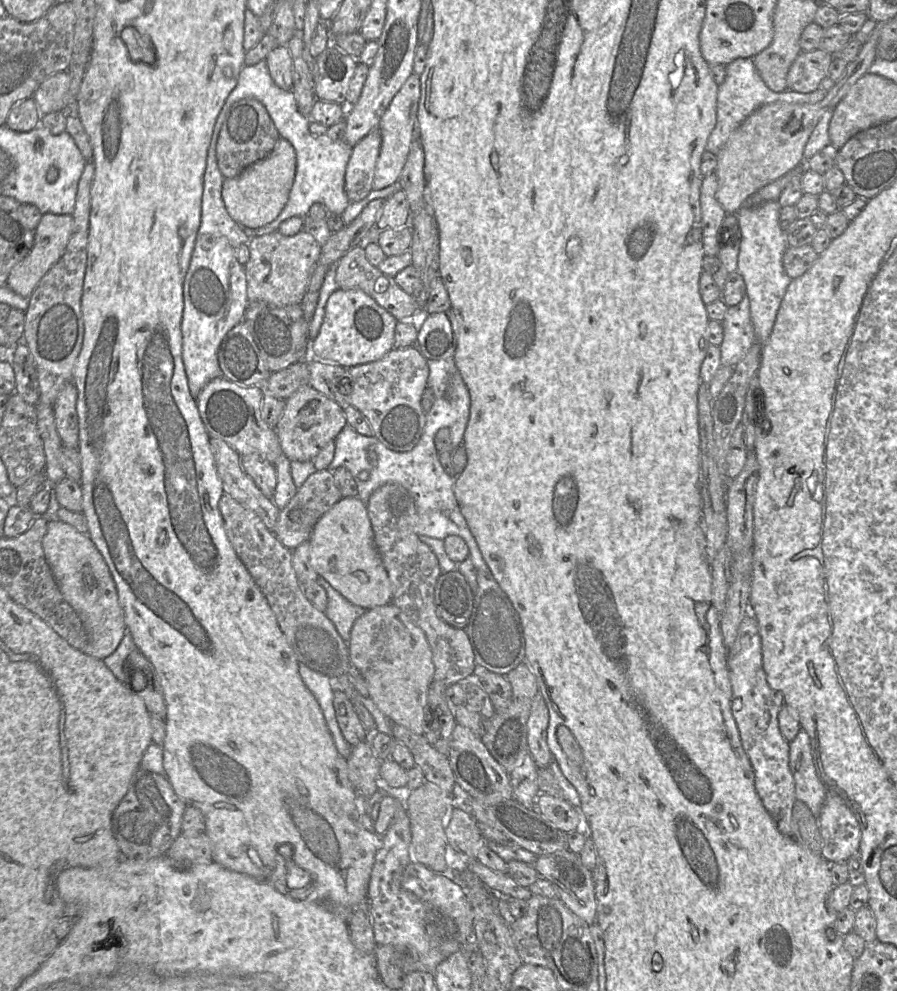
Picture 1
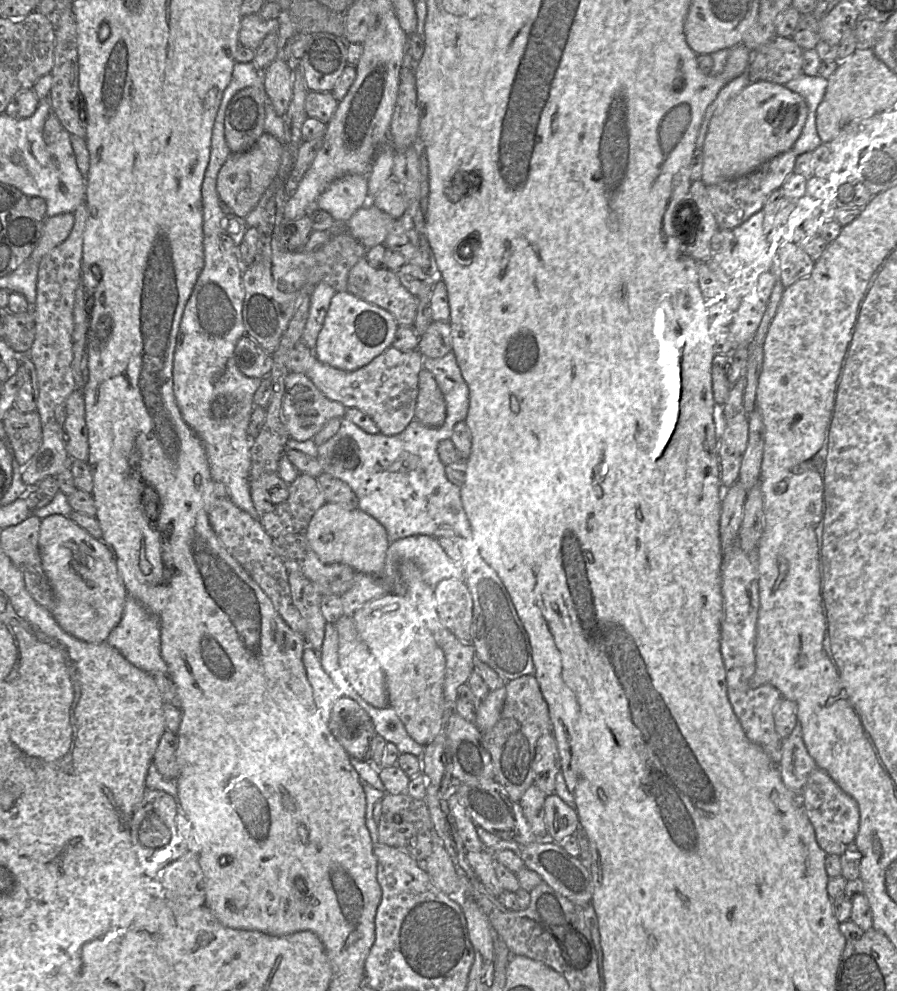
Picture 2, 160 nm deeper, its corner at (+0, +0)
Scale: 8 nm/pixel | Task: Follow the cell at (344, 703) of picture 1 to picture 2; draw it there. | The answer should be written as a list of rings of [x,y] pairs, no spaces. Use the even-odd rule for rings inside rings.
[[[344,695],[339,697],[332,705],[327,726],[350,757],[369,760],[375,727],[355,700]]]

